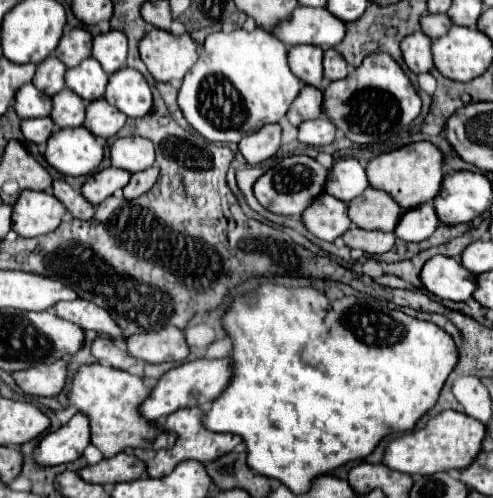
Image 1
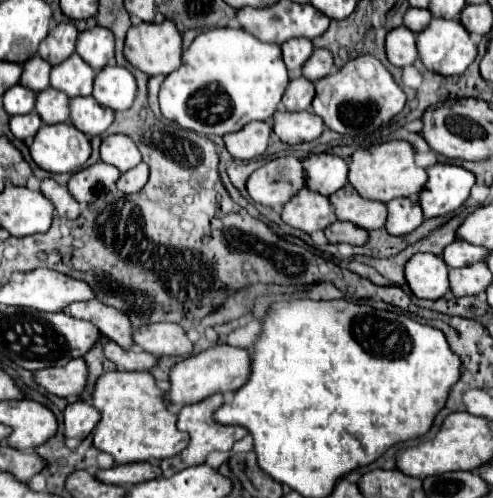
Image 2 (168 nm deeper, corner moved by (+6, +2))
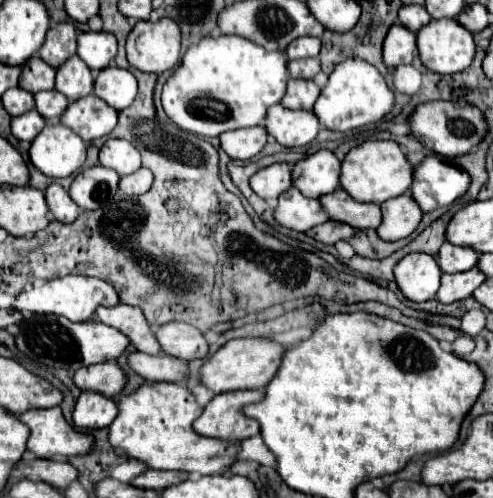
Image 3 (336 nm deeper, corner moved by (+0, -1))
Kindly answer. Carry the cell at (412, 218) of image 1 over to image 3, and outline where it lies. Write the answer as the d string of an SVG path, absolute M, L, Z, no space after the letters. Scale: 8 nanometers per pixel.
M400 195L396 199L388 199L382 207L382 225L376 229L380 239L384 241L400 241L416 231L422 219L422 211L412 195Z

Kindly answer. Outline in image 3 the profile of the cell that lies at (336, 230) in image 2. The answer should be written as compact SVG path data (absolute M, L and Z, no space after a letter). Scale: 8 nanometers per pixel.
M326 221L318 227L312 227L310 231L306 231L306 235L310 235L312 239L326 243L326 245L334 245L338 241L348 241L350 237L356 235L356 229L352 229L346 223L338 223L338 221Z

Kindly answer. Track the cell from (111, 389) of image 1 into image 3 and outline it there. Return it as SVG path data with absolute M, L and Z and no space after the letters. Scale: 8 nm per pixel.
M158 381L158 383L142 383L136 391L118 399L118 417L108 427L108 439L114 449L122 449L130 459L142 461L148 469L174 469L186 471L190 475L216 475L228 471L238 451L238 443L222 443L216 439L200 437L192 429L192 421L202 413L202 407L194 401L192 393L178 383Z

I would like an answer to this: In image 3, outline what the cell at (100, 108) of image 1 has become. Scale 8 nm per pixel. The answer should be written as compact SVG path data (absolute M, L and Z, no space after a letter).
M96 95L72 101L62 115L62 125L76 131L86 143L108 135L116 127L116 111Z

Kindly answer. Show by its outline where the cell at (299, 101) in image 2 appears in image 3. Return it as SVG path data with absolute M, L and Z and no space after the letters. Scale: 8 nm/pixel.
M290 79L282 105L288 109L312 109L318 95L320 95L320 89L314 85L314 81Z

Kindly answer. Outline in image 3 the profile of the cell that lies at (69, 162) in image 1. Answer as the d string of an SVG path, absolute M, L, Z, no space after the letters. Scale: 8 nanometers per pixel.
M62 123L48 125L32 141L30 161L46 177L62 179L84 165L86 143Z

